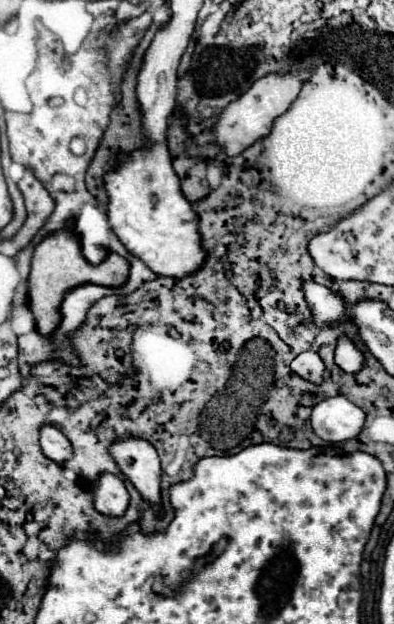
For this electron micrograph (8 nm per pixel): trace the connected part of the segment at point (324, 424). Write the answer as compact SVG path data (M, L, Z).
M344 396L326 398L312 408L312 428L326 442L344 442L360 434L366 414Z

